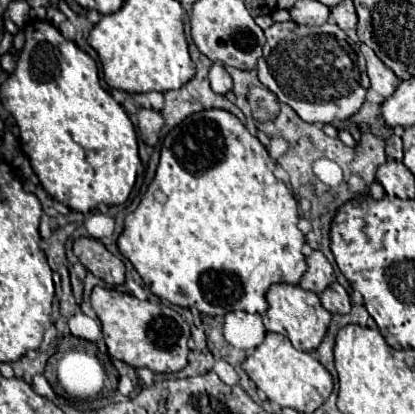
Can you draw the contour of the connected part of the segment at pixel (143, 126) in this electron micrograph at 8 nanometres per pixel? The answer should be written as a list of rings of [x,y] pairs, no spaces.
[[[140,109],[138,111],[138,129],[142,139],[148,145],[156,145],[158,143],[158,133],[164,125],[164,118],[160,115],[160,111],[154,109]]]

